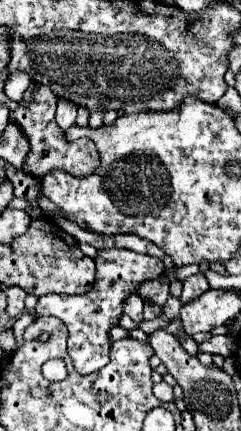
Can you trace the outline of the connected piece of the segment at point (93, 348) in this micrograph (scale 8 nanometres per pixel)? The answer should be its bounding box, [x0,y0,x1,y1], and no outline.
[35,248,165,374]

